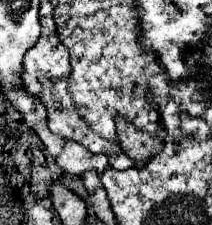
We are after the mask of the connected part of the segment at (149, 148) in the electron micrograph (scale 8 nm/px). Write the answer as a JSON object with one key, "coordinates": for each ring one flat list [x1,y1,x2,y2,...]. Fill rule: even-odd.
{"coordinates":[[116,114,114,122,116,122,116,136,118,136,118,142,120,142,122,150,136,164,144,166,148,162,148,158,158,154,158,150,162,148,162,138,150,136,142,130,136,130,136,126,132,126,132,122,120,118,120,114]]}

